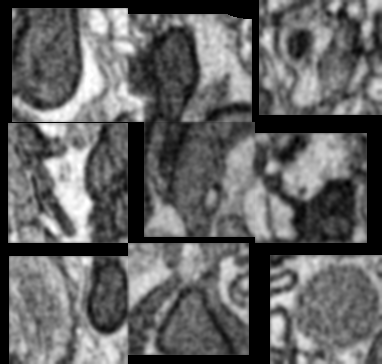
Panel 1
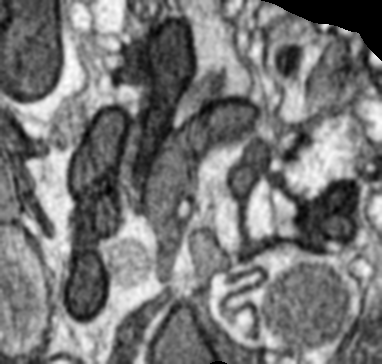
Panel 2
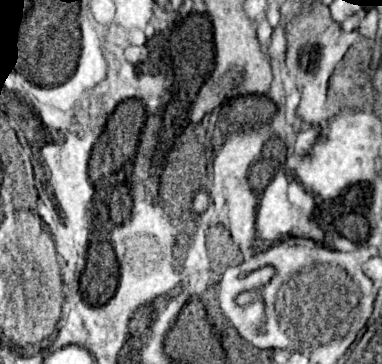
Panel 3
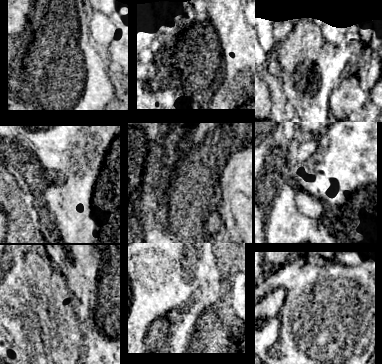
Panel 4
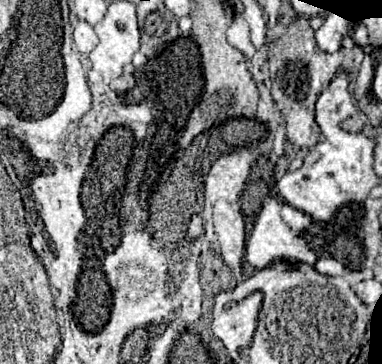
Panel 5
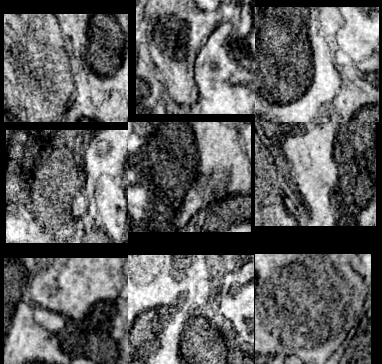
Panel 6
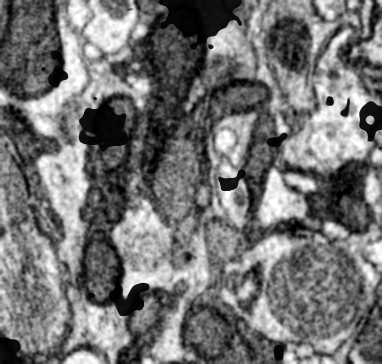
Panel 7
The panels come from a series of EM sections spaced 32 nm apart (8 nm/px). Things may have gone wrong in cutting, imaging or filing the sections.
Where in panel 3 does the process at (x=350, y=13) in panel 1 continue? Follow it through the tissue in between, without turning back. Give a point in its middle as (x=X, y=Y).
(x=369, y=27)

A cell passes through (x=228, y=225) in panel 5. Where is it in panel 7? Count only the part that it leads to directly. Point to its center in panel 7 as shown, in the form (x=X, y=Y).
(x=235, y=195)

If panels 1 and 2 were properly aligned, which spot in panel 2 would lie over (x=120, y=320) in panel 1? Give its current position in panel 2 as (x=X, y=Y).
(x=96, y=310)

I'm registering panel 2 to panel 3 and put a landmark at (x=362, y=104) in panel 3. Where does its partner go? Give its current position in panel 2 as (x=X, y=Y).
(x=343, y=104)

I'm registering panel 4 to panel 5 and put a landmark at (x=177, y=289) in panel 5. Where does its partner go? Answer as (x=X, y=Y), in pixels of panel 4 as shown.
(x=195, y=272)

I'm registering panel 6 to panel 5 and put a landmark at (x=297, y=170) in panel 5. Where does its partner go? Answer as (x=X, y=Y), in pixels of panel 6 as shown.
(x=48, y=273)

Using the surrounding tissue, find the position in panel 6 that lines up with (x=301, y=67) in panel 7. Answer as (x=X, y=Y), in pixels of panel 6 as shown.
(x=181, y=59)

